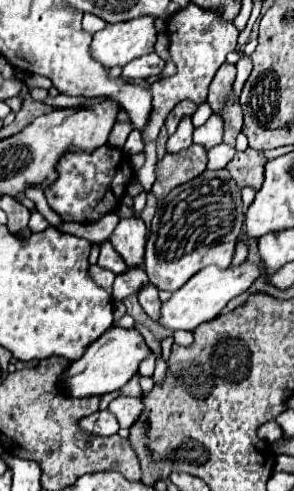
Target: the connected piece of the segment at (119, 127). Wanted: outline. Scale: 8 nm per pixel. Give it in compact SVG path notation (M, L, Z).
M116 122L114 128L112 128L112 132L110 132L108 144L110 144L110 146L116 146L116 148L122 148L130 132L132 132L132 126L130 126L128 122Z

